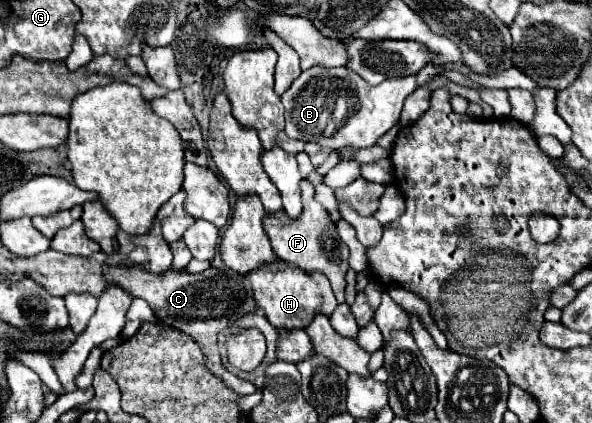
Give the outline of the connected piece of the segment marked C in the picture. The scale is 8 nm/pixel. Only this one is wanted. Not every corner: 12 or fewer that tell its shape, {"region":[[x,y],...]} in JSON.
{"region":[[106,266],[166,324],[190,334],[212,374],[242,396],[230,374],[218,334],[258,312],[252,284],[228,268],[200,274]]}

